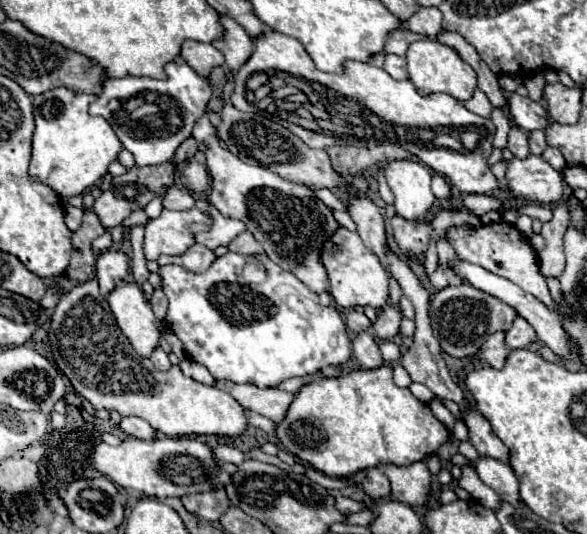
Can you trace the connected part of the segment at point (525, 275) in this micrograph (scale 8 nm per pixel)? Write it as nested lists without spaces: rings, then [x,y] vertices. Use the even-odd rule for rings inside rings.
[[[506,221],[480,225],[480,227],[450,227],[446,231],[446,241],[454,247],[460,261],[480,265],[512,283],[522,287],[524,291],[532,293],[534,297],[542,301],[548,307],[554,307],[550,291],[544,275],[540,273],[538,255],[532,249],[530,241],[512,225]]]

